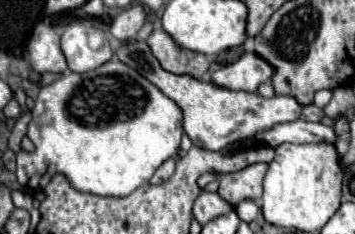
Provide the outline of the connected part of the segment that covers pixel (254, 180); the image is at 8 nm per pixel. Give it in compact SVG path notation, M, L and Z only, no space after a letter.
M249 165L247 169L241 169L237 173L221 175L217 189L219 197L233 207L245 199L259 203L259 197L263 193L265 171L267 165Z

